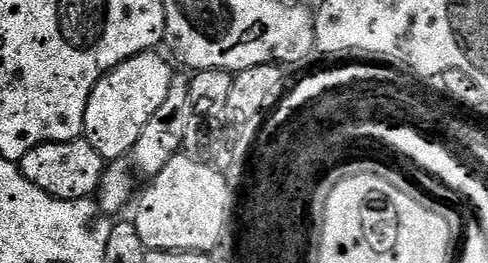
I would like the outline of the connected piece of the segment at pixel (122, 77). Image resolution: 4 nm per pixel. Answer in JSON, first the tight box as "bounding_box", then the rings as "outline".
{"bounding_box":[83,52,174,162],"outline":[[[143,52],[110,70],[96,83],[86,102],[83,139],[98,150],[105,162],[125,159],[138,142],[142,130],[146,130],[146,122],[150,122],[162,102],[166,102],[174,69],[156,55],[160,54]]]}

